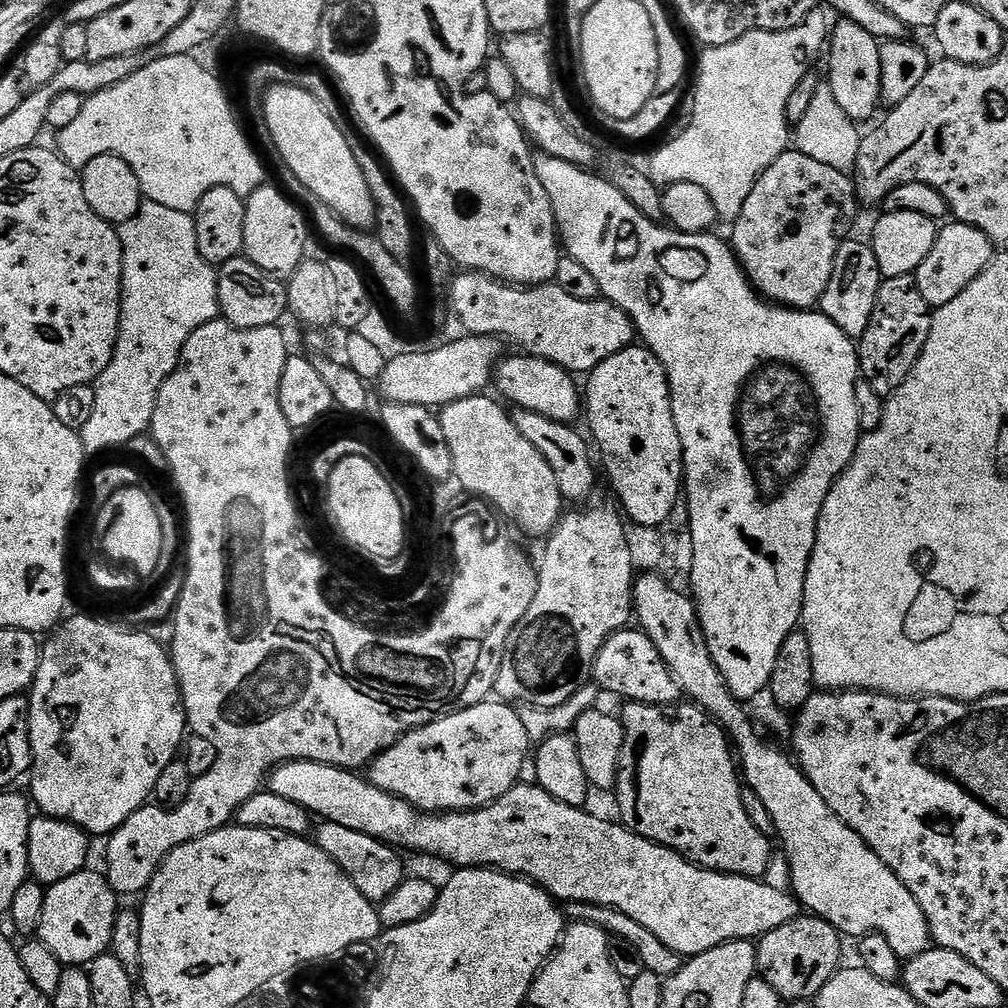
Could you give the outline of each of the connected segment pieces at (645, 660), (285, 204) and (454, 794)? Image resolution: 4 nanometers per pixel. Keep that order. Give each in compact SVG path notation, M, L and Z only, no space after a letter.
M642 630L615 632L604 643L592 671L597 688L612 696L621 696L621 701L638 704L672 706L681 699L680 683L666 666L658 646Z
M265 186L247 197L243 255L271 276L287 278L306 259L304 251L308 248L310 224L305 213L279 187L276 188Z
M485 702L478 706L470 706L469 708L461 708L459 712L451 712L448 716L442 717L440 720L430 722L426 726L416 728L413 732L406 733L405 736L395 740L393 744L384 752L381 752L370 765L370 779L374 786L378 786L384 792L394 794L398 798L408 800L419 808L422 812L435 812L443 814L446 812L470 812L477 808L484 808L487 804L492 804L498 798L502 798L502 794L506 794L511 788L516 787L518 781L521 779L520 771L524 768L524 763L529 763L530 760L530 741L526 730L522 726L522 718L519 711L511 703L508 702Z

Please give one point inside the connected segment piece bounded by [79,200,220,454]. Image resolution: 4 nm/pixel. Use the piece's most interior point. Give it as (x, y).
(168, 290)

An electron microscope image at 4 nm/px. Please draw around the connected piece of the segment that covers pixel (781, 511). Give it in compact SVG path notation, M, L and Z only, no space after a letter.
M543 154L537 155L535 161L538 182L542 182L552 203L558 239L563 251L578 262L582 262L586 270L590 270L590 275L598 281L603 299L618 305L623 312L628 313L636 326L643 347L649 348L656 355L668 375L674 426L678 426L678 438L682 442L684 451L682 492L686 497L686 504L688 500L686 528L692 533L693 540L690 595L695 603L696 613L700 615L700 625L706 634L706 642L710 646L714 666L718 666L726 686L730 686L732 693L741 702L749 702L748 700L754 699L763 688L765 691L771 685L774 666L782 650L782 642L786 642L786 638L797 631L801 623L806 574L814 550L822 506L836 479L848 469L848 464L854 458L862 435L856 401L856 381L861 379L860 353L857 345L849 336L842 334L842 330L838 330L838 326L834 326L834 322L830 322L830 318L826 318L819 310L786 308L765 300L753 288L751 280L744 273L744 267L737 262L736 254L727 239L719 240L718 237L712 236L711 231L679 232L674 227L646 218L603 175L595 176L595 171L579 168L570 162L562 162L562 158Z

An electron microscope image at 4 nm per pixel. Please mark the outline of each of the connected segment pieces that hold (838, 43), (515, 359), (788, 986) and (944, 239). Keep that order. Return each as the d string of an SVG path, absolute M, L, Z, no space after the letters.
M841 19L840 25L833 27L830 32L830 39L826 45L826 57L828 56L828 80L826 86L838 98L838 106L846 110L846 114L851 120L863 122L868 120L876 112L876 107L881 107L882 97L882 58L880 57L881 41L876 40L862 26L858 26L852 20Z
M515 354L509 358L501 359L495 373L495 387L500 387L503 399L517 409L542 414L551 420L563 424L572 424L575 416L582 412L582 392L576 389L573 373L565 368L552 364L549 360L540 360L536 356Z
M801 914L795 920L770 930L770 934L759 937L756 944L756 966L759 975L786 1002L797 1000L811 1001L819 997L826 982L842 967L840 961L840 940L842 934L830 922L821 916Z
M945 223L937 231L934 250L926 254L926 262L922 262L914 273L922 298L926 298L928 307L933 310L946 306L946 302L954 302L954 298L958 298L958 294L962 294L962 290L966 290L966 286L986 270L994 255L992 240L986 238L982 230L969 224L951 223Z

